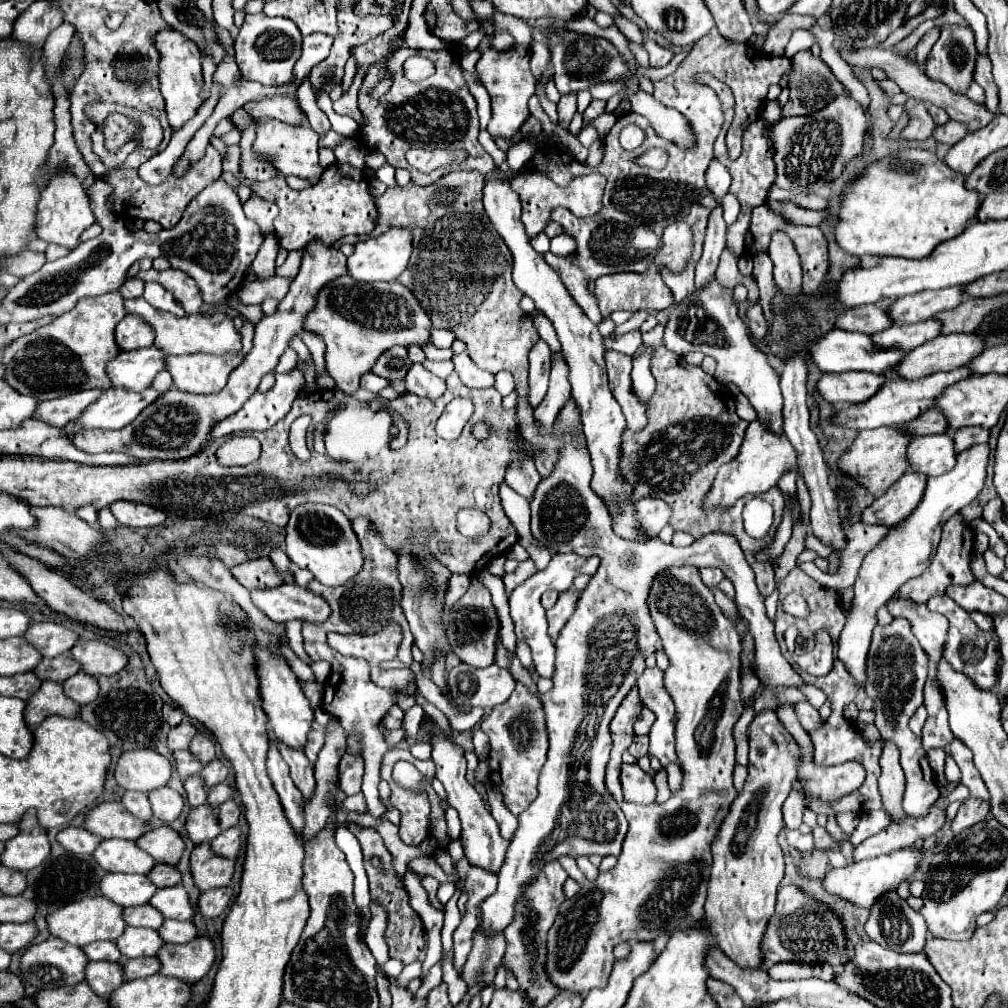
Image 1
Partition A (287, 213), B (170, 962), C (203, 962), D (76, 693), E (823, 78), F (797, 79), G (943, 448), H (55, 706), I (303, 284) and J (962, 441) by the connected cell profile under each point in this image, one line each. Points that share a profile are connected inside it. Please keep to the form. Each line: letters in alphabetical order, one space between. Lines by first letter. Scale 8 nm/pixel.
A
B C
D
E F
G
H
I
J

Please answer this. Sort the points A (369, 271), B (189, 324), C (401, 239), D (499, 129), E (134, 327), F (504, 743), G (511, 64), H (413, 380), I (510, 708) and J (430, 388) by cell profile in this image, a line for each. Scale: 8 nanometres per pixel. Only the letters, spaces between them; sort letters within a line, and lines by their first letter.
A C
B
D G
E
F I
H J

